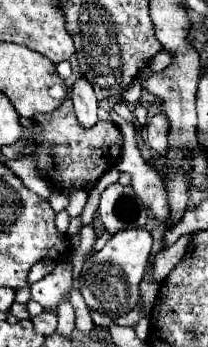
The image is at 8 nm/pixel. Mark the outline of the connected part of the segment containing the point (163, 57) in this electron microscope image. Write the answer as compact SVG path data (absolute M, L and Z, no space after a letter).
M161 50L161 52L151 60L149 68L151 68L151 70L165 70L169 64L171 64L171 52Z

